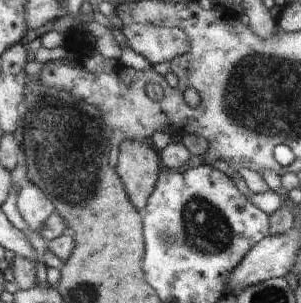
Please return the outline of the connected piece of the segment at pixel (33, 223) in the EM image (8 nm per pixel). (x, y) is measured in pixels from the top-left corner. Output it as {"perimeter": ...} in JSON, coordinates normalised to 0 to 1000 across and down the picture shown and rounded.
{"perimeter":[[[83,597],[56,640],[56,693],[83,726],[90,752],[130,769],[179,696],[179,670],[136,620]]]}

